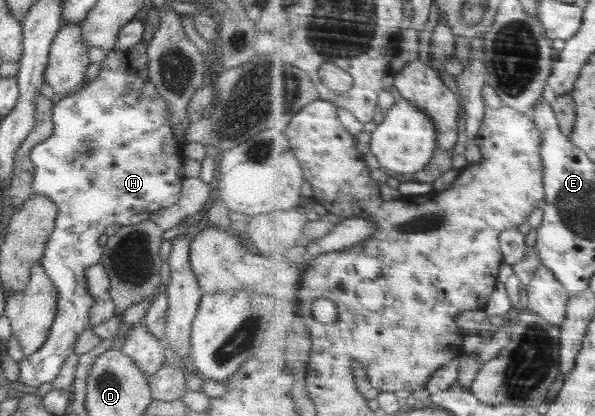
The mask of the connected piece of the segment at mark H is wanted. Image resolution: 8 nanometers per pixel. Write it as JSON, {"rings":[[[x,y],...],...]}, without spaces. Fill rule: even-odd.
{"rings":[[[143,40],[136,46],[122,50],[114,48],[106,52],[107,56],[104,61],[101,62],[102,69],[98,75],[95,75],[93,80],[88,80],[85,84],[72,93],[65,95],[57,104],[53,104],[53,134],[46,140],[39,142],[33,146],[31,150],[31,159],[35,166],[35,173],[33,178],[33,194],[44,195],[49,198],[57,206],[57,217],[55,220],[55,227],[52,234],[48,237],[45,244],[44,254],[42,255],[40,266],[42,270],[46,272],[46,275],[50,277],[52,283],[58,293],[57,311],[55,314],[54,322],[50,327],[46,342],[42,343],[42,346],[34,353],[25,356],[19,362],[20,377],[19,382],[26,384],[26,386],[39,387],[44,382],[51,382],[58,374],[60,374],[62,365],[67,356],[74,353],[74,345],[76,344],[78,335],[89,324],[89,310],[90,307],[96,302],[96,298],[87,290],[86,282],[86,269],[87,267],[98,266],[101,263],[101,256],[103,255],[103,247],[98,245],[98,238],[105,234],[104,230],[111,224],[131,225],[142,221],[148,222],[151,212],[160,210],[161,208],[168,208],[178,202],[181,197],[181,176],[179,170],[181,170],[181,164],[183,164],[183,150],[177,139],[174,138],[174,132],[172,126],[170,126],[170,112],[166,99],[155,89],[155,86],[151,84],[149,79],[149,71],[147,68],[147,52],[146,45]]]}

